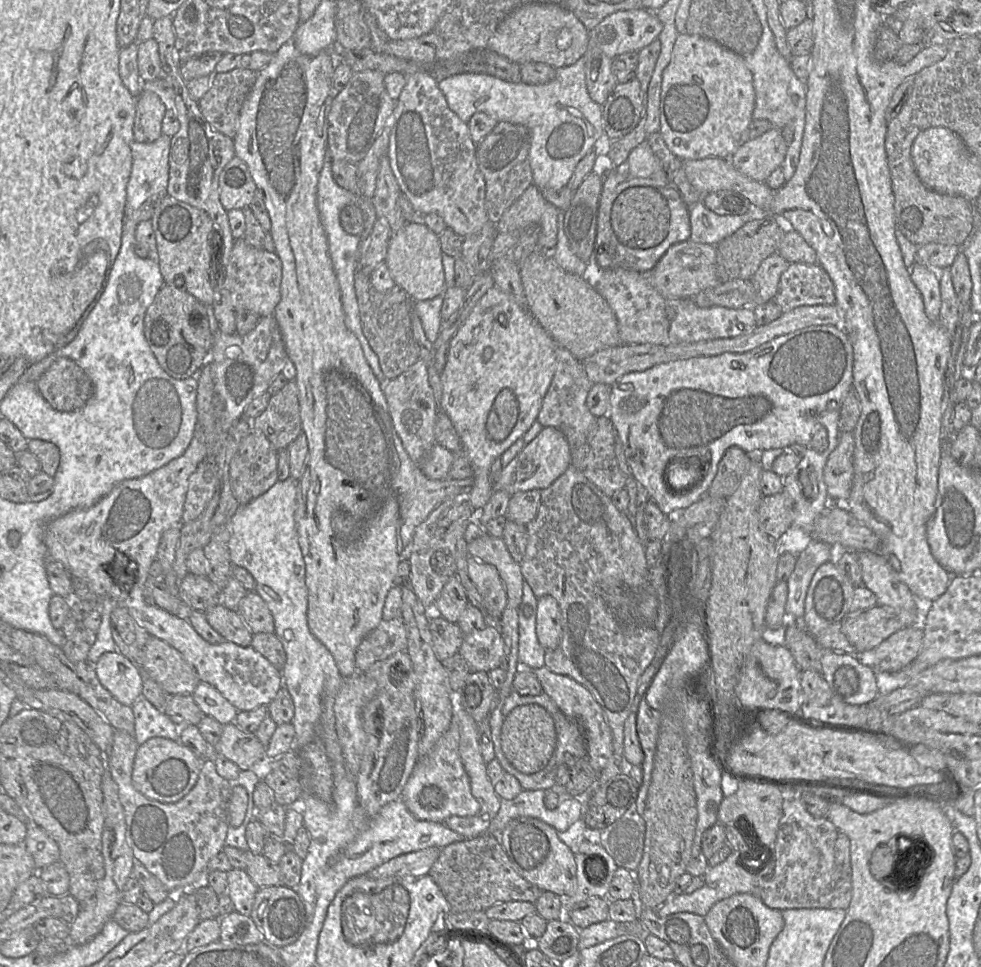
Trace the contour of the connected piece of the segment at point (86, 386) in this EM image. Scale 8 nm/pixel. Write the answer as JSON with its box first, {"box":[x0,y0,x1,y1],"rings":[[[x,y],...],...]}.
{"box":[36,358,94,412],"rings":[[[57,358],[36,381],[42,397],[57,411],[72,412],[83,407],[94,393],[87,373],[69,358]]]}

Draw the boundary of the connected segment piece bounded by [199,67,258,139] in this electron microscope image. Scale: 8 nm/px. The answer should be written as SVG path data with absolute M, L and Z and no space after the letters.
M240 67L213 74L211 86L199 100L199 106L215 130L234 139L242 106L257 77L257 71Z

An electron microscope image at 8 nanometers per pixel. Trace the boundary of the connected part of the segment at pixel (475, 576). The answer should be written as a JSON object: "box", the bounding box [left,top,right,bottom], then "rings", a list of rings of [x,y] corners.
{"box":[467,555,508,618],"rings":[[[468,555],[467,571],[487,611],[492,616],[500,618],[507,605],[508,597],[496,567]]]}

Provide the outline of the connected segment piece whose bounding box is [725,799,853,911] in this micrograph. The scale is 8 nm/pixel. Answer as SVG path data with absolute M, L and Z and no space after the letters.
M785 799L774 854L770 850L768 856L766 848L753 845L750 832L753 831L747 821L740 827L725 826L727 843L743 855L743 863L757 875L759 897L767 907L780 911L848 909L853 896L852 880L836 866L835 844L839 831L830 820L812 816L799 799Z

